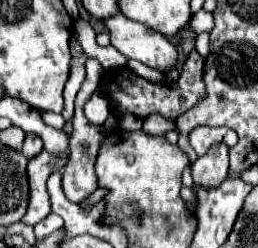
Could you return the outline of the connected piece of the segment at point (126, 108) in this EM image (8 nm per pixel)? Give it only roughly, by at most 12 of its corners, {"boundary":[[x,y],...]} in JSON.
{"boundary":[[192,50],[176,86],[108,70],[100,90],[116,118],[176,120],[206,96],[204,58]]}

